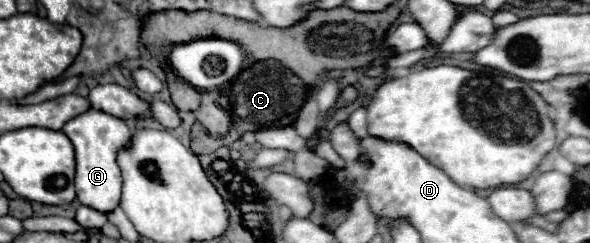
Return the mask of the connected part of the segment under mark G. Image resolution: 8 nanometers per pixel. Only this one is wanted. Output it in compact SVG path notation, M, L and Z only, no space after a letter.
M89 108L83 114L67 120L63 132L69 136L69 140L75 146L75 156L77 156L75 190L77 190L79 202L87 204L99 212L111 212L115 206L119 206L121 184L123 184L121 170L119 170L115 158L121 148L129 146L131 130L127 128L127 124L123 120L115 120L115 116Z

